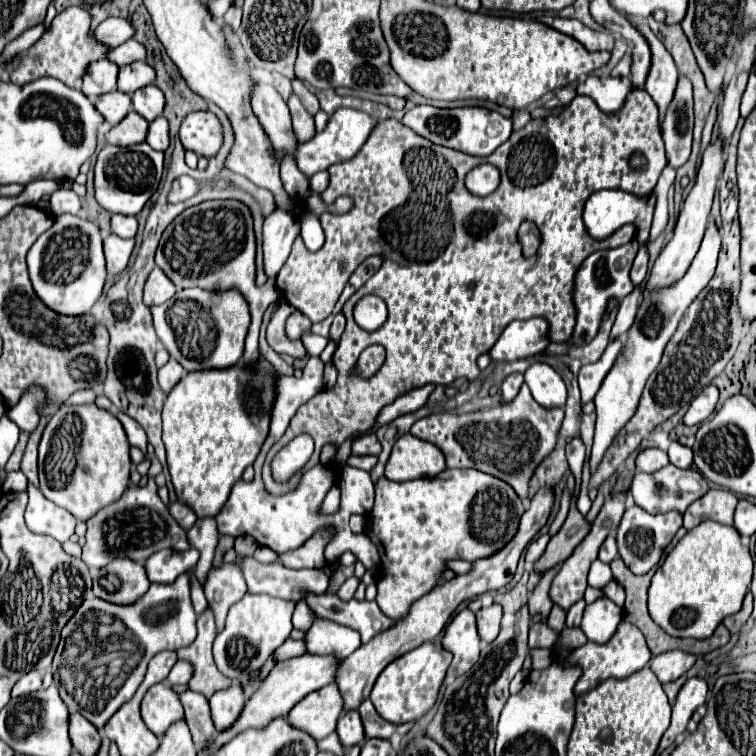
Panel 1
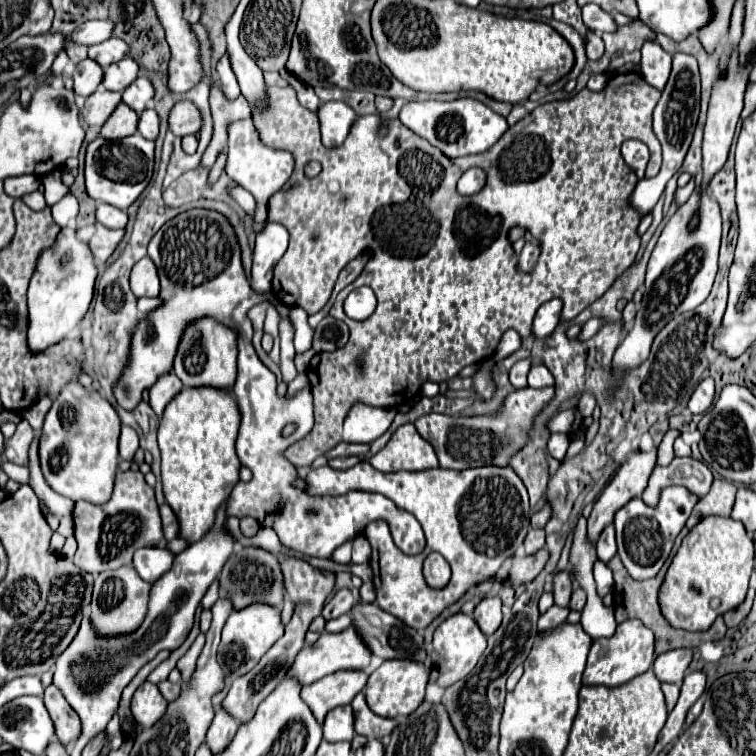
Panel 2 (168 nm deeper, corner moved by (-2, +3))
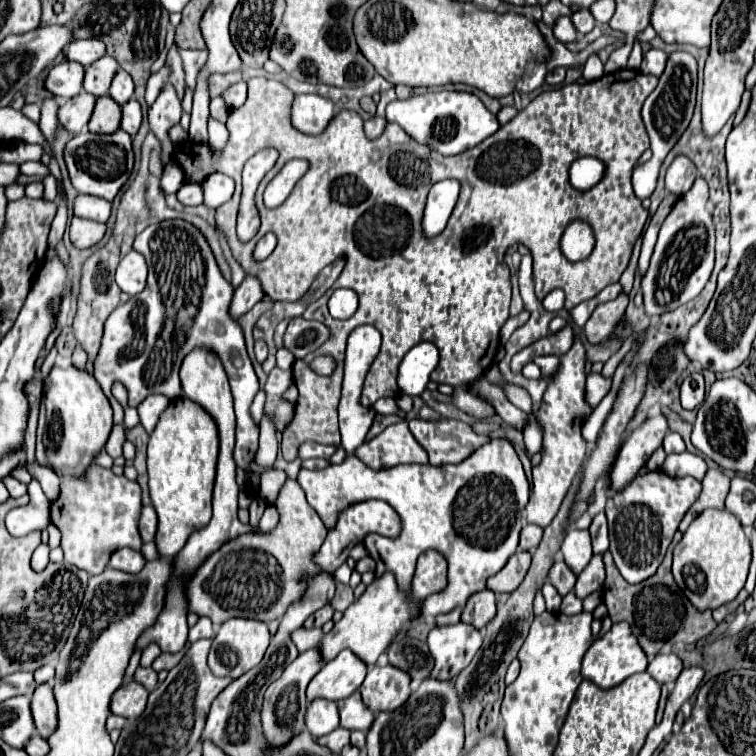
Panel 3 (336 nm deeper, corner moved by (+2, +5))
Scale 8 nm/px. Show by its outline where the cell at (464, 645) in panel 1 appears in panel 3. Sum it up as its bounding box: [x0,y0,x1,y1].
[427,621,483,681]

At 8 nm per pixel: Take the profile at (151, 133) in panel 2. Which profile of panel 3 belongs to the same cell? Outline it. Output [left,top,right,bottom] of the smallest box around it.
[121,99,143,135]

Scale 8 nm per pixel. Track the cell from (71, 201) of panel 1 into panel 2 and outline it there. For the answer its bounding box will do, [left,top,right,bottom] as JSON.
[43,169,69,205]

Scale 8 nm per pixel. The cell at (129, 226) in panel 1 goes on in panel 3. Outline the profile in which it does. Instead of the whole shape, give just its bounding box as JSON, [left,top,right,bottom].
[75,195,111,223]

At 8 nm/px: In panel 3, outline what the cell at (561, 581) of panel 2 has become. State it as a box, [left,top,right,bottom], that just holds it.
[549,557,577,597]

